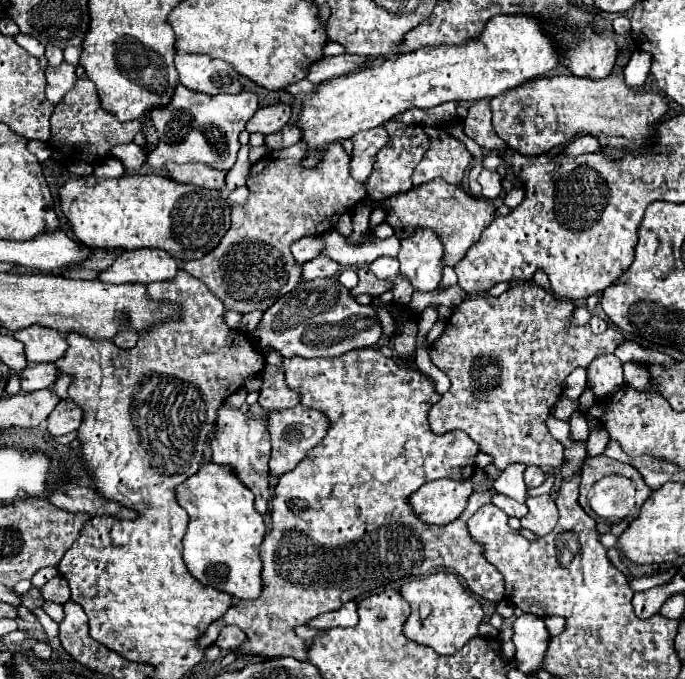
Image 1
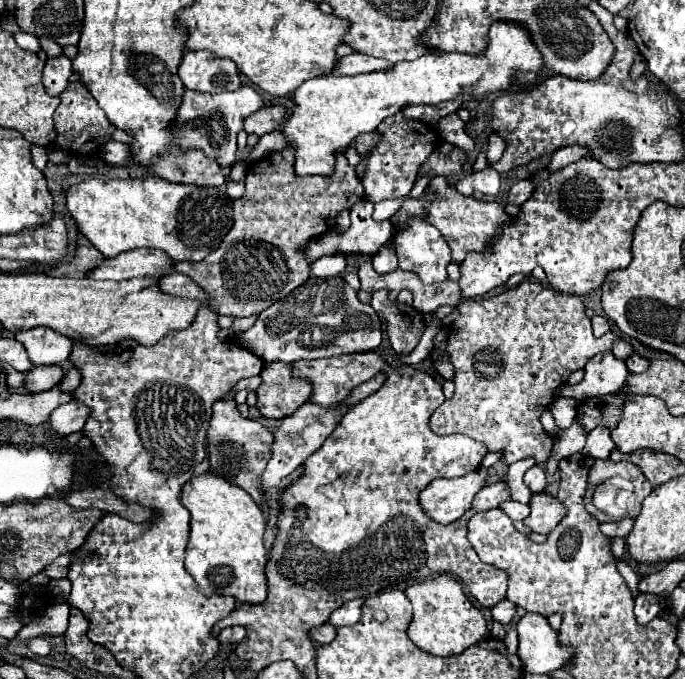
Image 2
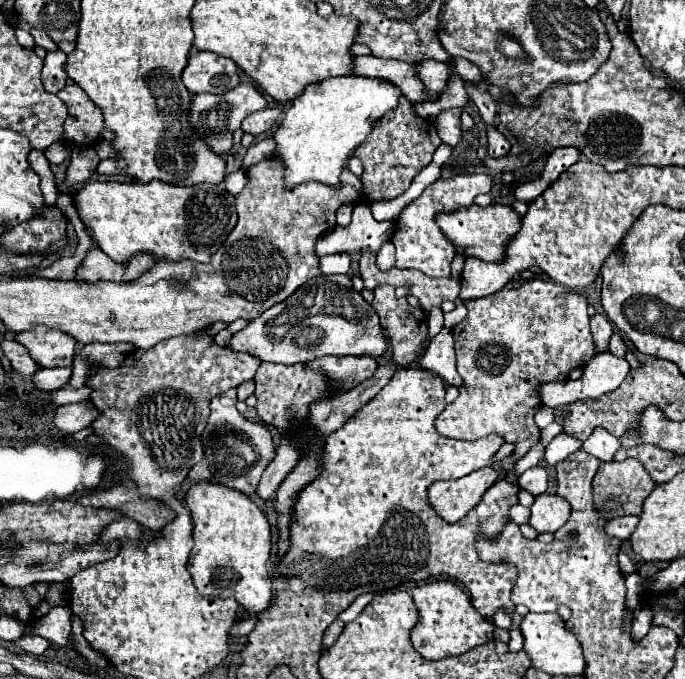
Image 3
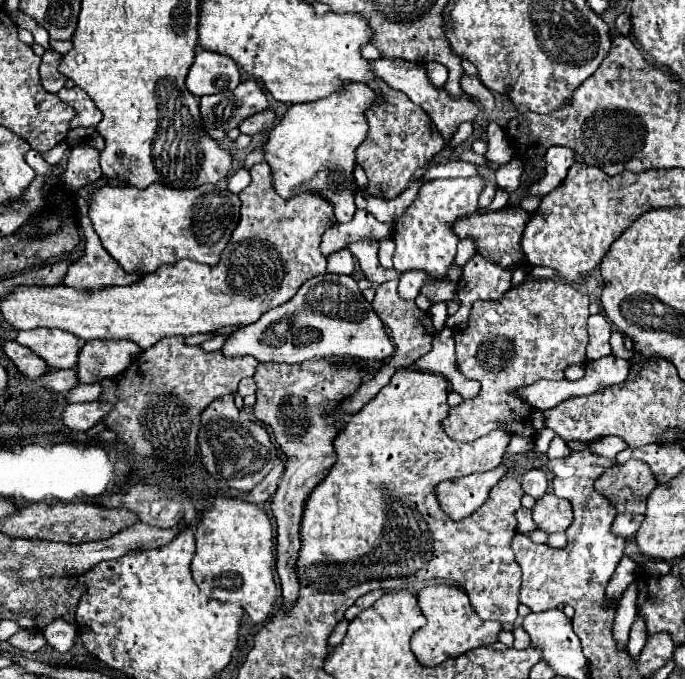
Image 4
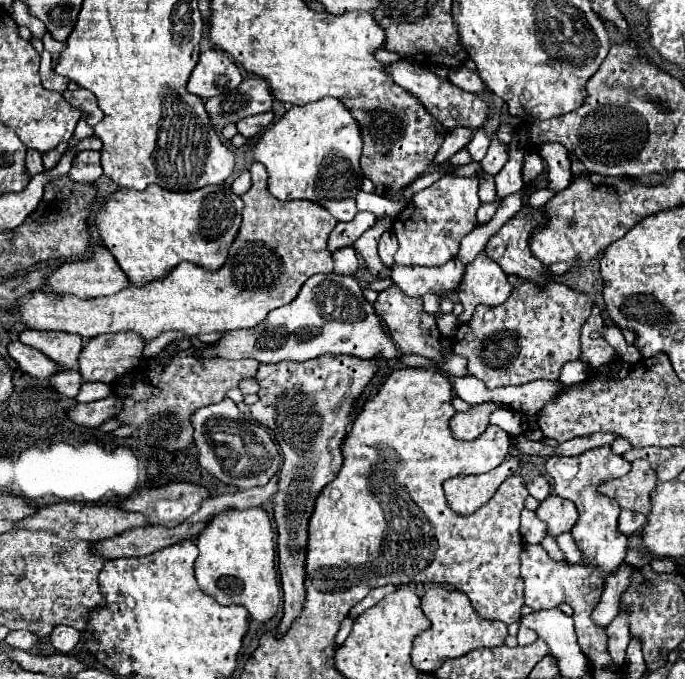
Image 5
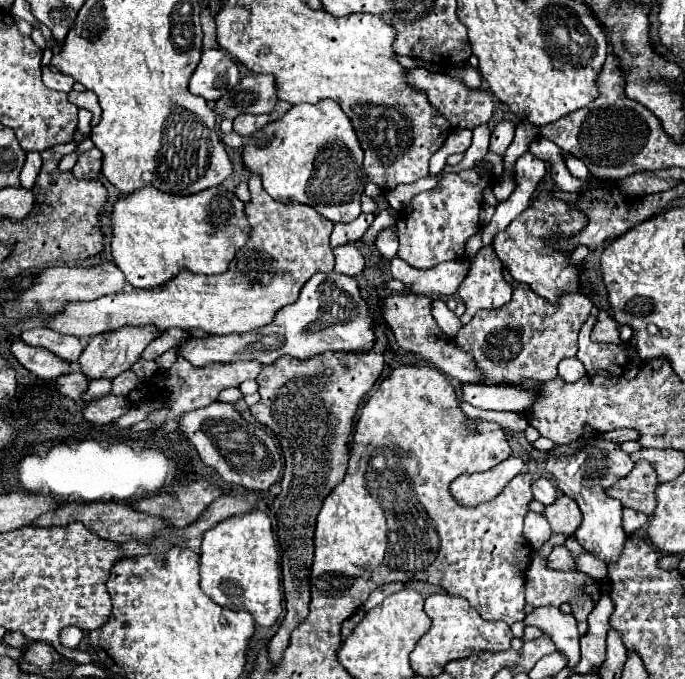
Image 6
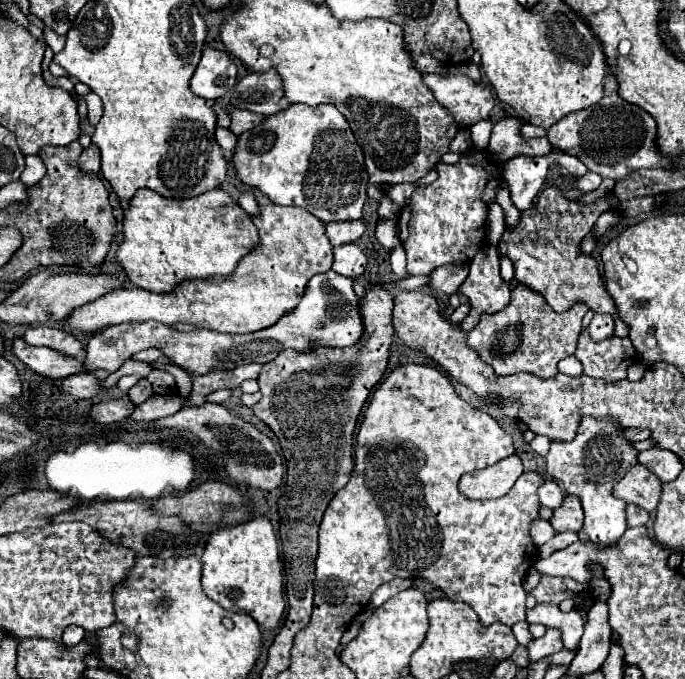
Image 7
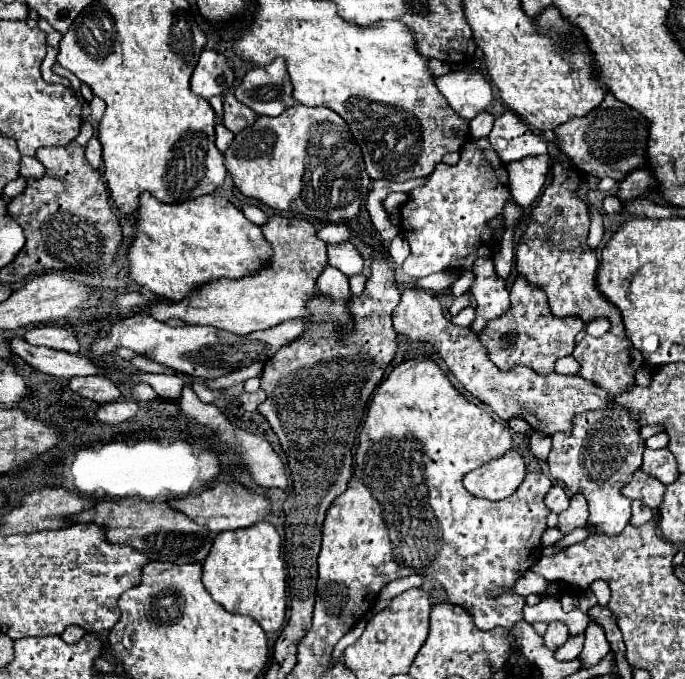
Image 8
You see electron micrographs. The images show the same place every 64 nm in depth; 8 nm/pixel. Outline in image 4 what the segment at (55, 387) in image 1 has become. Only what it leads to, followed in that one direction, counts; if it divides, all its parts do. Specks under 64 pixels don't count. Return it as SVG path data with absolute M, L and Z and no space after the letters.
M92 340L86 342L78 354L78 382L96 382L118 372L124 372L128 364L140 354L140 348L130 340Z

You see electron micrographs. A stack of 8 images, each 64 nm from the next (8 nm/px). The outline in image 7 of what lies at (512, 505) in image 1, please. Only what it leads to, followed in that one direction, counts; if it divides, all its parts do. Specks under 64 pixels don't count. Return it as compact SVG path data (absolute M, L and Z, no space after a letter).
M538 518L538 520L534 520L534 522L530 524L530 538L532 538L532 542L534 542L536 546L542 546L542 544L548 542L554 534L556 534L556 532L550 528L550 522L546 522L546 520L542 520L542 518Z

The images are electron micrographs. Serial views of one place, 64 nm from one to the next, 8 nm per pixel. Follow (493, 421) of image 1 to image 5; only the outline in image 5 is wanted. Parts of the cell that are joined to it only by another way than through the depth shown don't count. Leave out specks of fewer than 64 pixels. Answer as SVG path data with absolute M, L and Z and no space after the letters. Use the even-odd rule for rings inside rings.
M530 280L522 282L520 286L516 286L510 294L510 298L502 304L502 306L484 306L480 304L474 314L472 314L472 320L468 324L460 324L458 326L458 332L456 332L456 338L454 338L454 352L458 356L464 356L468 360L468 374L476 376L478 380L482 380L490 390L492 388L500 388L500 386L512 386L512 384L526 384L526 382L532 382L532 380L558 380L560 378L560 368L562 364L566 362L572 362L572 360L578 360L580 358L580 330L584 326L584 322L588 320L590 316L590 308L592 308L592 300L588 294L582 294L582 292L576 292L572 290L570 286L566 284L560 284L560 282L548 282L546 286L538 286L538 284L532 284ZM482 402L470 406L468 412L456 412L450 418L450 430L458 440L474 440L490 426L490 414L504 408L500 402Z

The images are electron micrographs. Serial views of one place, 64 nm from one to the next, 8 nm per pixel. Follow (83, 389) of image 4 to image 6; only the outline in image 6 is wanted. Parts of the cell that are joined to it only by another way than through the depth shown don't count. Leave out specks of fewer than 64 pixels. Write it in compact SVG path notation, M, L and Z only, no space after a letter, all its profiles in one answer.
M106 378L90 380L88 390L82 394L82 400L84 402L92 402L92 400L98 400L98 398L102 398L106 394L110 394L110 380L106 380Z

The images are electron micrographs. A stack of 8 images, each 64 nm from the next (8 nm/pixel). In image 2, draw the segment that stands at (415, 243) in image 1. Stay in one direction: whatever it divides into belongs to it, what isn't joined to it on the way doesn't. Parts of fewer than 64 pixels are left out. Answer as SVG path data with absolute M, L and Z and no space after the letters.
M416 216L408 222L408 228L394 236L396 256L402 270L418 274L422 284L438 284L448 278L446 266L450 264L450 252L440 232L424 218Z

